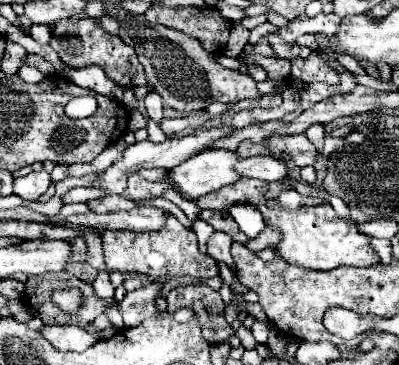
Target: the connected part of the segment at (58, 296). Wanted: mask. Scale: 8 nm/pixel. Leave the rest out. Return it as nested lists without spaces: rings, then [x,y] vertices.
[[[56,289],[54,293],[52,293],[52,301],[60,307],[60,309],[64,309],[64,313],[66,315],[76,315],[76,311],[78,311],[78,303],[74,301],[78,297],[78,291],[76,289]]]

